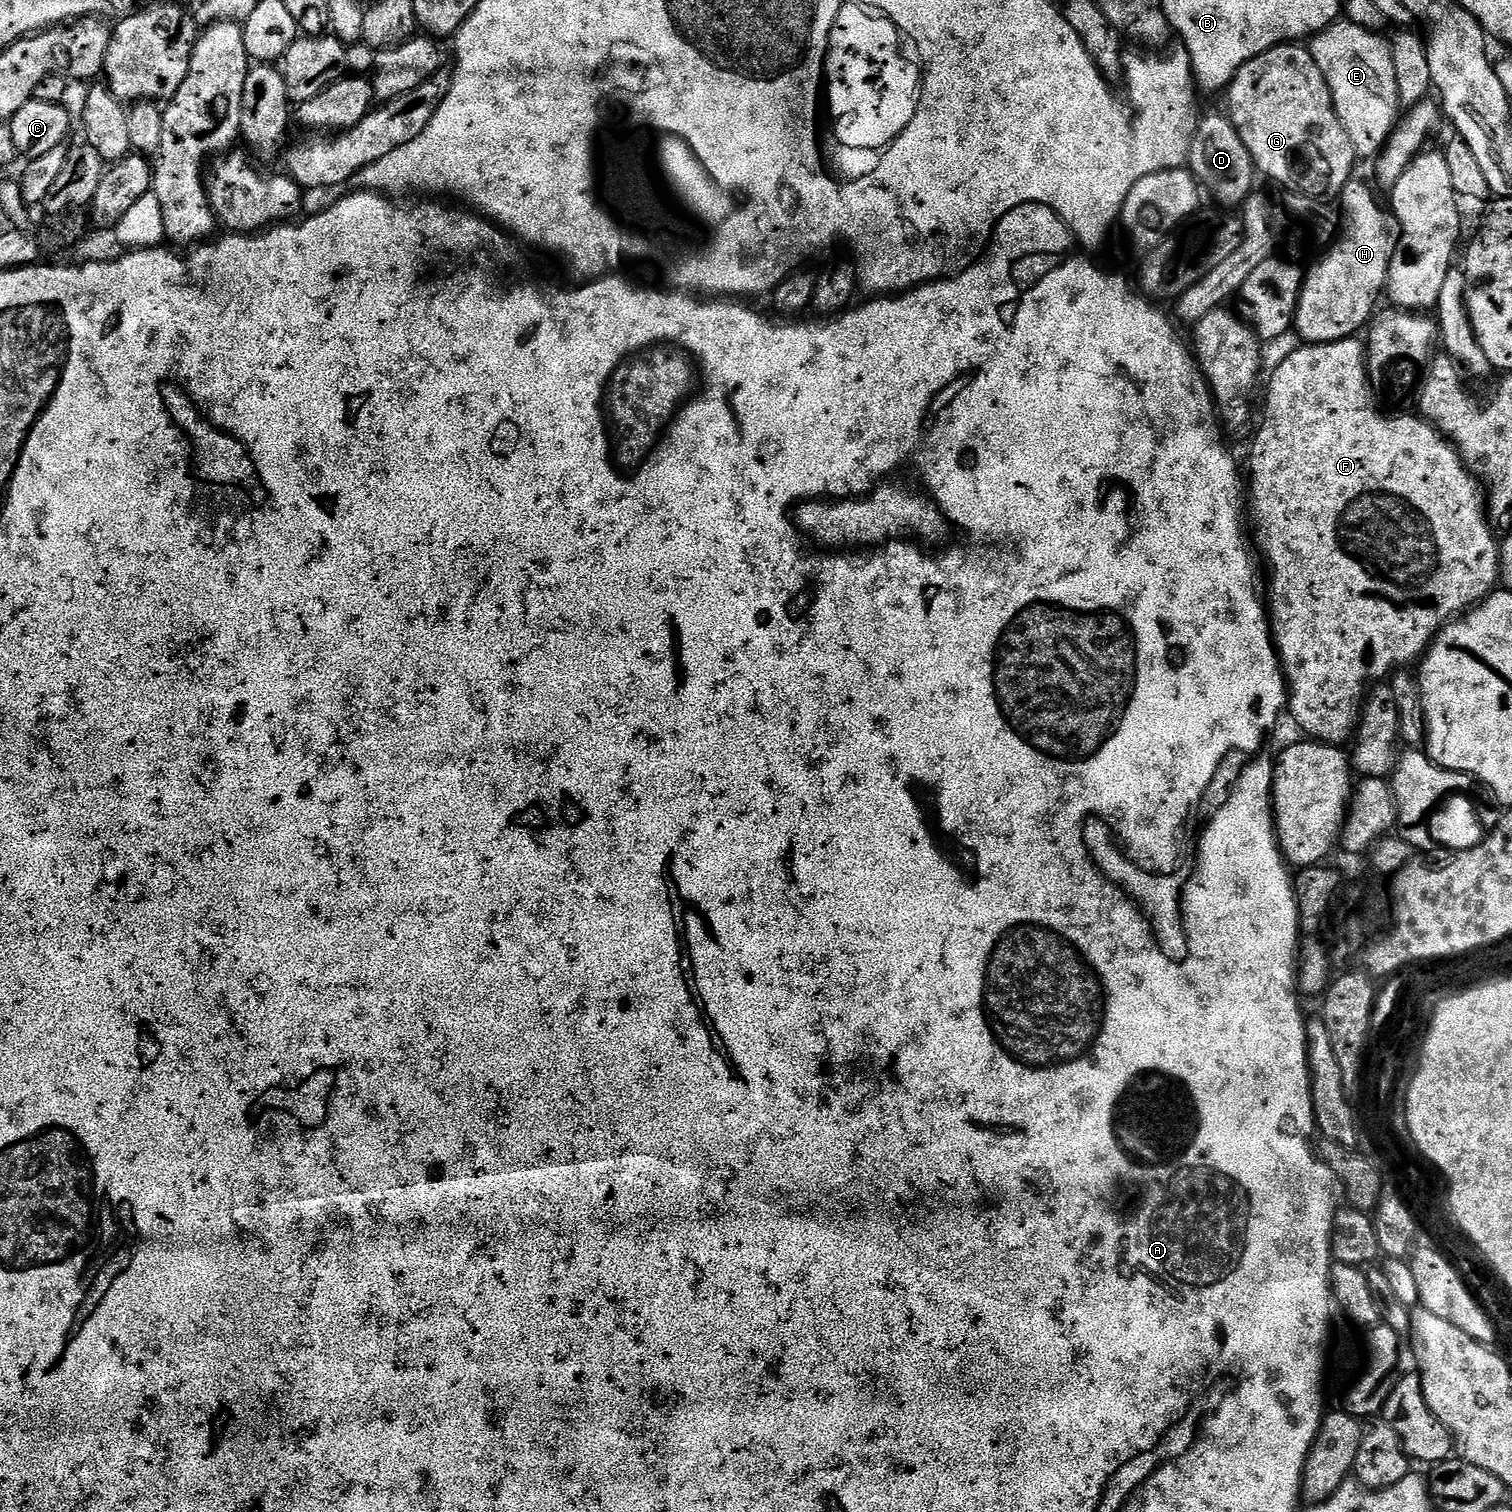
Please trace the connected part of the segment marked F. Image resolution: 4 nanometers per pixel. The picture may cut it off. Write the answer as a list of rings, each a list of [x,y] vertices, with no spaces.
[[[1349,338],[1349,339],[1346,339],[1346,340],[1338,340],[1338,341],[1336,341],[1336,342],[1330,342],[1330,343],[1329,343],[1329,344],[1304,344],[1304,345],[1303,345],[1303,346],[1300,346],[1300,349],[1298,349],[1298,350],[1297,350],[1297,352],[1292,352],[1292,353],[1290,353],[1290,354],[1289,354],[1289,356],[1288,356],[1288,357],[1286,357],[1286,358],[1285,358],[1285,360],[1284,360],[1284,361],[1282,361],[1282,362],[1281,362],[1281,364],[1280,364],[1280,365],[1278,365],[1278,366],[1277,366],[1277,368],[1276,368],[1276,369],[1274,369],[1274,370],[1273,370],[1273,372],[1272,372],[1272,381],[1270,381],[1270,382],[1269,382],[1269,384],[1268,384],[1268,401],[1266,401],[1266,402],[1265,402],[1265,404],[1264,404],[1264,421],[1262,421],[1262,422],[1261,422],[1261,424],[1260,424],[1260,429],[1258,429],[1258,430],[1257,430],[1257,432],[1256,432],[1256,437],[1254,437],[1254,438],[1253,438],[1253,440],[1252,440],[1252,484],[1251,484],[1251,480],[1250,480],[1250,516],[1251,516],[1251,512],[1252,512],[1252,524],[1251,524],[1251,520],[1250,520],[1250,528],[1251,528],[1251,531],[1252,531],[1252,528],[1253,528],[1253,530],[1254,530],[1254,531],[1256,531],[1256,540],[1255,540],[1255,536],[1254,536],[1254,544],[1255,544],[1255,547],[1256,547],[1256,544],[1257,544],[1257,546],[1258,546],[1258,547],[1260,547],[1260,552],[1261,552],[1261,554],[1262,554],[1262,555],[1264,555],[1264,560],[1265,560],[1265,562],[1266,562],[1266,563],[1268,563],[1268,588],[1267,588],[1267,584],[1266,584],[1266,611],[1267,611],[1267,614],[1268,614],[1268,618],[1269,618],[1269,621],[1270,621],[1270,627],[1271,627],[1271,630],[1272,630],[1272,642],[1273,642],[1273,644],[1275,644],[1275,646],[1276,646],[1276,654],[1277,654],[1277,656],[1279,656],[1279,658],[1280,658],[1280,667],[1281,667],[1281,668],[1283,668],[1283,670],[1284,670],[1284,679],[1285,679],[1285,681],[1286,681],[1286,683],[1287,683],[1287,685],[1288,685],[1288,703],[1287,703],[1287,705],[1286,705],[1286,708],[1287,708],[1287,711],[1288,711],[1288,712],[1289,712],[1289,713],[1290,713],[1290,712],[1291,712],[1291,711],[1292,711],[1292,720],[1293,720],[1293,722],[1294,722],[1294,723],[1296,723],[1296,724],[1297,724],[1297,726],[1298,726],[1298,727],[1300,727],[1300,728],[1301,728],[1301,730],[1302,730],[1302,731],[1304,731],[1304,732],[1305,732],[1305,734],[1306,734],[1306,735],[1308,735],[1308,736],[1305,736],[1305,737],[1308,737],[1308,738],[1311,738],[1311,739],[1312,739],[1312,740],[1313,740],[1313,741],[1316,741],[1316,742],[1323,742],[1323,743],[1325,743],[1325,744],[1335,744],[1335,745],[1337,745],[1337,746],[1344,746],[1344,745],[1347,745],[1347,744],[1348,744],[1348,743],[1349,743],[1349,741],[1351,741],[1351,740],[1352,740],[1352,739],[1353,739],[1353,736],[1354,736],[1354,733],[1355,733],[1355,731],[1356,731],[1356,729],[1357,729],[1357,727],[1358,727],[1358,725],[1359,725],[1359,722],[1360,722],[1360,714],[1361,714],[1361,711],[1362,711],[1362,705],[1363,705],[1363,703],[1364,703],[1364,701],[1365,701],[1365,699],[1366,699],[1366,689],[1367,689],[1367,688],[1368,688],[1368,687],[1369,687],[1369,684],[1368,684],[1368,680],[1372,680],[1372,681],[1371,681],[1371,682],[1380,682],[1380,681],[1383,681],[1383,680],[1384,680],[1384,679],[1385,679],[1385,677],[1387,677],[1387,676],[1388,676],[1388,675],[1389,675],[1389,673],[1391,673],[1391,672],[1392,672],[1392,671],[1393,671],[1393,670],[1404,670],[1404,669],[1407,669],[1407,668],[1408,668],[1408,667],[1409,667],[1409,666],[1412,666],[1412,665],[1415,665],[1415,664],[1416,664],[1416,663],[1417,663],[1417,661],[1419,661],[1419,660],[1420,660],[1420,659],[1421,659],[1421,657],[1423,657],[1423,655],[1424,655],[1424,653],[1425,653],[1425,652],[1427,652],[1427,650],[1428,650],[1428,647],[1430,647],[1430,646],[1431,646],[1431,645],[1432,645],[1432,640],[1433,640],[1433,639],[1434,639],[1434,638],[1435,638],[1435,636],[1436,636],[1436,635],[1437,635],[1437,634],[1438,634],[1438,633],[1439,633],[1439,632],[1440,632],[1440,631],[1441,631],[1441,630],[1443,630],[1443,629],[1444,629],[1444,628],[1445,628],[1445,626],[1446,626],[1446,625],[1448,625],[1448,623],[1449,623],[1449,622],[1450,622],[1450,621],[1451,621],[1451,620],[1454,620],[1454,619],[1456,619],[1456,617],[1457,617],[1457,616],[1459,616],[1459,615],[1461,615],[1461,614],[1463,614],[1463,613],[1465,613],[1465,612],[1467,612],[1467,611],[1468,611],[1468,609],[1470,609],[1470,608],[1475,608],[1475,607],[1476,607],[1476,605],[1477,605],[1477,604],[1479,604],[1479,603],[1480,603],[1480,601],[1481,601],[1481,600],[1485,600],[1485,599],[1486,599],[1486,598],[1487,598],[1487,597],[1488,597],[1488,596],[1490,596],[1490,595],[1492,595],[1492,593],[1493,593],[1493,591],[1494,591],[1494,589],[1495,589],[1495,588],[1496,588],[1496,587],[1497,587],[1497,584],[1498,584],[1498,581],[1499,581],[1499,580],[1500,580],[1500,544],[1499,544],[1499,543],[1498,543],[1498,540],[1495,540],[1495,538],[1496,538],[1496,539],[1497,539],[1497,537],[1496,537],[1496,536],[1495,536],[1495,535],[1494,535],[1494,529],[1493,529],[1493,527],[1492,527],[1492,525],[1491,525],[1491,524],[1489,524],[1489,522],[1488,522],[1488,517],[1487,517],[1487,515],[1486,515],[1486,500],[1485,500],[1485,497],[1484,497],[1484,496],[1483,496],[1483,495],[1482,495],[1482,488],[1481,488],[1481,485],[1480,485],[1480,484],[1479,484],[1479,483],[1478,483],[1478,480],[1477,480],[1477,477],[1476,477],[1476,476],[1475,476],[1475,475],[1473,475],[1473,473],[1471,473],[1471,472],[1469,472],[1469,470],[1468,470],[1468,466],[1467,466],[1467,464],[1465,464],[1465,463],[1464,463],[1464,461],[1463,461],[1463,460],[1461,460],[1461,458],[1460,458],[1460,453],[1459,453],[1459,452],[1457,452],[1457,451],[1456,451],[1456,446],[1455,446],[1455,444],[1453,444],[1453,443],[1452,443],[1452,441],[1451,441],[1451,440],[1449,440],[1449,439],[1448,439],[1448,437],[1447,437],[1447,436],[1443,436],[1443,435],[1442,435],[1442,434],[1441,434],[1441,433],[1440,433],[1440,432],[1439,432],[1439,430],[1437,430],[1437,429],[1436,429],[1436,427],[1434,427],[1434,426],[1433,426],[1433,425],[1432,425],[1432,424],[1429,424],[1429,423],[1428,423],[1428,421],[1427,421],[1427,420],[1425,420],[1425,419],[1423,419],[1423,418],[1421,418],[1421,417],[1420,417],[1420,416],[1419,416],[1419,415],[1416,415],[1416,414],[1413,414],[1413,416],[1388,416],[1388,417],[1384,417],[1384,416],[1383,416],[1383,414],[1382,414],[1382,413],[1380,413],[1380,412],[1379,412],[1379,410],[1378,410],[1378,409],[1376,409],[1376,404],[1377,404],[1377,405],[1378,405],[1378,400],[1377,400],[1377,397],[1376,397],[1376,396],[1375,396],[1375,395],[1374,395],[1374,393],[1373,393],[1373,390],[1372,390],[1372,385],[1371,385],[1371,384],[1369,384],[1369,382],[1368,382],[1368,366],[1367,366],[1367,363],[1366,363],[1366,348],[1365,348],[1365,345],[1364,345],[1364,344],[1363,344],[1363,343],[1361,343],[1361,341],[1360,341],[1360,344],[1359,344],[1359,342],[1358,342],[1358,341],[1359,341],[1359,339],[1356,339],[1356,338]]]

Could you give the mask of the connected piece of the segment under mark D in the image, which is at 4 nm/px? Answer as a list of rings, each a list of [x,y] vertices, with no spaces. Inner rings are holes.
[[[1208,116],[1199,121],[1192,135],[1192,145],[1188,151],[1187,171],[1191,172],[1197,184],[1208,192],[1224,208],[1239,209],[1249,196],[1253,195],[1252,183],[1258,180],[1256,164],[1250,150],[1242,142],[1238,130],[1231,119],[1224,116]]]

